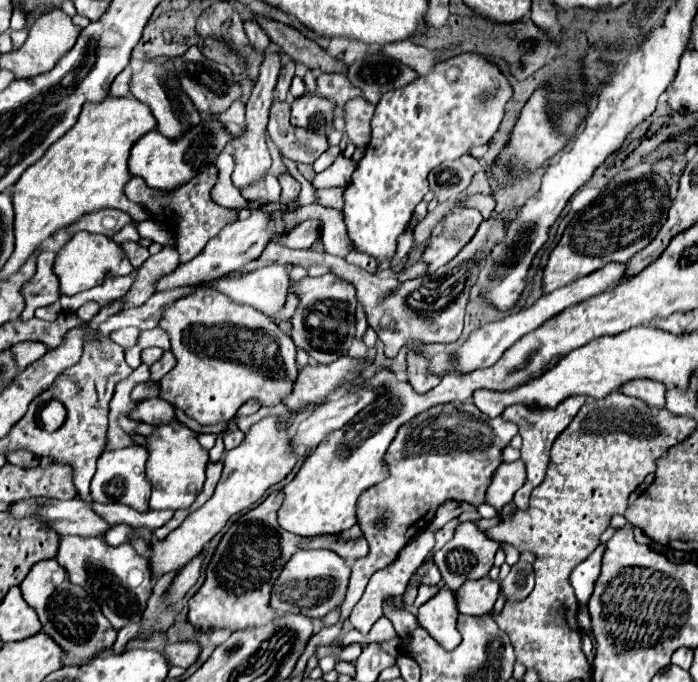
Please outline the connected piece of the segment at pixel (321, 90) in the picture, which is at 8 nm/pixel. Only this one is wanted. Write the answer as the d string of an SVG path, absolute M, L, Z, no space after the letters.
M322 72L318 76L318 90L316 90L316 94L334 100L338 104L336 116L340 116L340 106L344 108L346 102L356 98L356 96L360 96L362 90L358 90L354 84L350 84L348 76L342 74L342 72L332 72L332 74Z

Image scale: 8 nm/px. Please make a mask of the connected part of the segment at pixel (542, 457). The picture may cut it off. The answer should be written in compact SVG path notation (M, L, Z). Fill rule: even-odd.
M570 396L566 402L560 402L556 408L528 408L528 406L522 406L522 404L514 404L514 406L508 406L502 412L504 420L510 420L510 422L520 426L520 436L524 440L522 442L522 456L520 458L522 458L522 462L526 466L526 482L524 482L524 486L514 496L514 504L520 510L528 508L530 492L544 482L544 476L546 476L546 470L548 470L552 442L572 422L572 418L578 414L578 410L582 408L584 402L586 402L586 398L582 398L582 396Z

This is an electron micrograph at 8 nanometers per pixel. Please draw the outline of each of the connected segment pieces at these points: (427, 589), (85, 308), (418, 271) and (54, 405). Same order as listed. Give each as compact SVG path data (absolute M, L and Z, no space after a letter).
M422 584L422 586L418 588L418 596L416 596L414 608L420 608L426 600L430 600L430 598L438 592L438 588L440 588L440 586L424 586L424 584Z
M89 301L81 306L77 311L77 316L84 322L90 321L100 310L98 303Z
M419 252L416 258L417 260L412 266L406 268L403 272L400 273L400 282L405 282L406 280L411 280L424 274L428 266L420 259Z
M50 400L50 402L44 404L44 408L40 412L40 418L42 418L42 426L46 430L54 432L54 430L58 430L64 424L64 420L66 420L66 408L58 400Z

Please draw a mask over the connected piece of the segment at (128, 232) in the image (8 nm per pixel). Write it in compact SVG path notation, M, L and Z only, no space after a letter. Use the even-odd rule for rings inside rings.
M128 224L126 228L122 228L114 238L112 238L116 244L124 244L124 242L128 242L128 240L132 240L132 242L138 242L138 232L136 232L136 228L134 228L134 224Z

